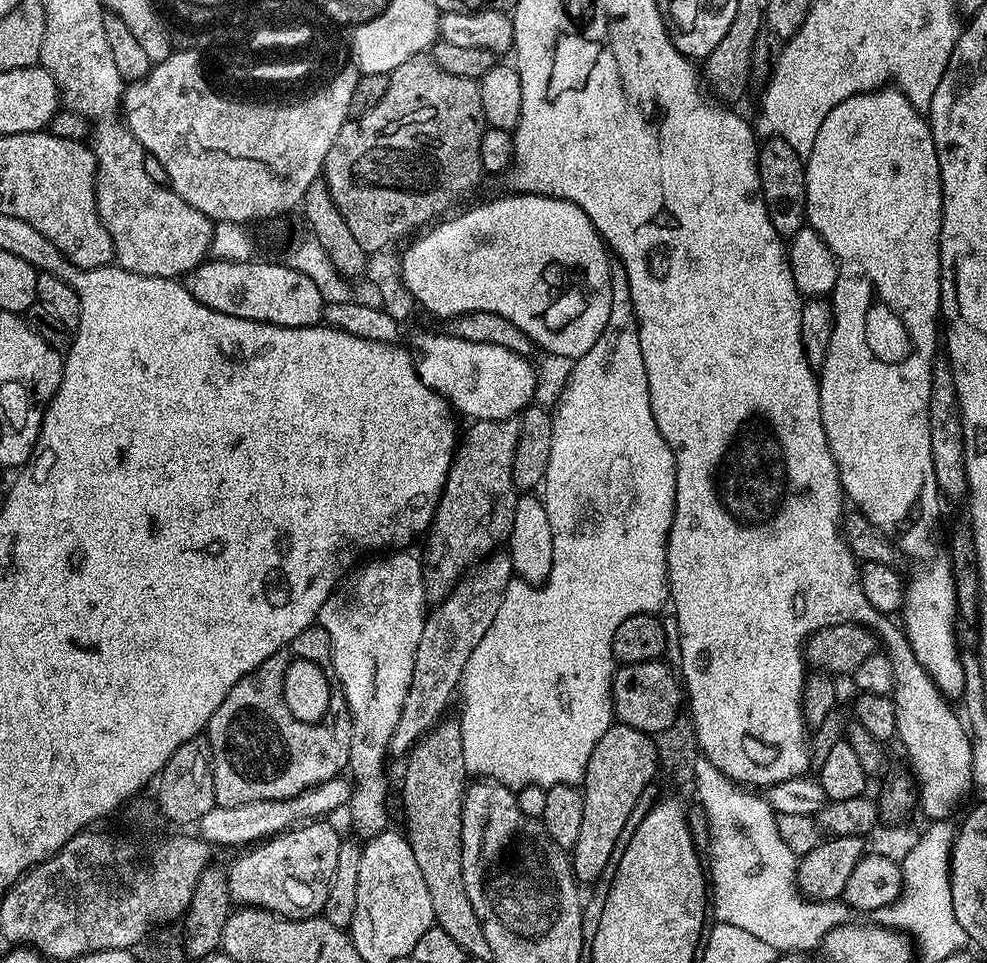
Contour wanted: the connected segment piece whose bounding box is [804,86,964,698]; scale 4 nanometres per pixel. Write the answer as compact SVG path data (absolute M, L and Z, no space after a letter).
M885 86L875 92L863 92L857 96L846 98L830 114L826 114L826 122L818 126L818 138L814 138L814 150L806 157L804 165L804 181L806 182L806 224L813 228L826 242L828 249L838 261L836 269L836 286L832 289L830 303L834 309L832 333L826 350L824 364L818 370L820 382L820 414L822 426L826 432L826 442L834 454L834 462L838 466L840 485L845 497L857 504L859 511L873 526L883 532L905 557L913 556L921 560L913 574L902 588L902 627L908 636L918 662L932 677L933 682L948 698L960 698L964 695L964 661L962 649L958 643L958 621L956 609L955 580L949 561L942 555L936 545L936 536L932 527L940 520L940 504L942 497L940 488L934 478L934 462L930 454L930 426L928 425L928 406L930 402L930 386L932 385L932 366L937 363L936 356L936 320L942 316L942 295L940 296L940 227L942 226L942 206L944 195L940 185L940 167L938 154L934 150L934 138L928 121L917 112L914 105L904 97L904 93L895 86Z

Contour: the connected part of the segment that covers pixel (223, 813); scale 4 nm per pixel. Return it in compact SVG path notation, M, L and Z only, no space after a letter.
M343 775L335 776L332 780L322 782L316 788L307 788L302 794L291 796L289 800L259 800L246 802L242 806L222 806L206 810L198 822L199 839L205 840L209 846L221 844L224 848L243 849L260 843L269 836L279 835L283 831L299 826L305 822L312 822L319 818L328 818L331 812L345 807L352 798L353 785L344 781Z

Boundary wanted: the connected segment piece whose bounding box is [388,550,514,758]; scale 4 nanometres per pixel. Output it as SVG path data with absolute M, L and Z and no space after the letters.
M497 550L484 557L475 568L464 573L459 584L427 613L422 626L422 638L418 638L418 650L411 657L412 677L408 693L390 738L389 753L393 757L407 757L417 741L441 719L444 707L453 703L460 687L466 662L482 634L496 623L498 606L504 600L506 586L513 583L514 573L507 551Z

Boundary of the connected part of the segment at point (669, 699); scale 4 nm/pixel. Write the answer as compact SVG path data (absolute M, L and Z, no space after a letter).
M647 660L644 663L621 665L612 678L613 717L621 724L657 736L674 724L682 708L682 686L673 670L665 661Z

